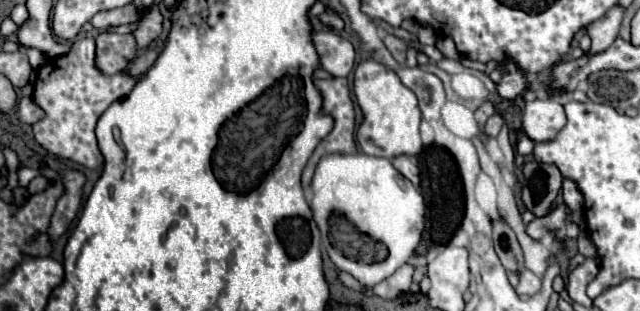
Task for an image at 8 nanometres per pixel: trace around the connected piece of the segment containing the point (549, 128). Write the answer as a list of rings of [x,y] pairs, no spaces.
[[[533,99],[523,109],[523,131],[537,143],[553,139],[565,127],[565,111],[559,99]]]

